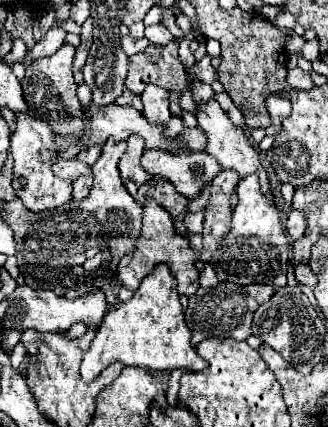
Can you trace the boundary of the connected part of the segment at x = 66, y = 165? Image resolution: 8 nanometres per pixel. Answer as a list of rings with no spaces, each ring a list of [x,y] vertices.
[[[73,158],[73,160],[57,160],[53,164],[53,172],[59,176],[59,178],[67,178],[67,180],[75,180],[79,176],[91,176],[91,168],[81,162],[79,158]]]

